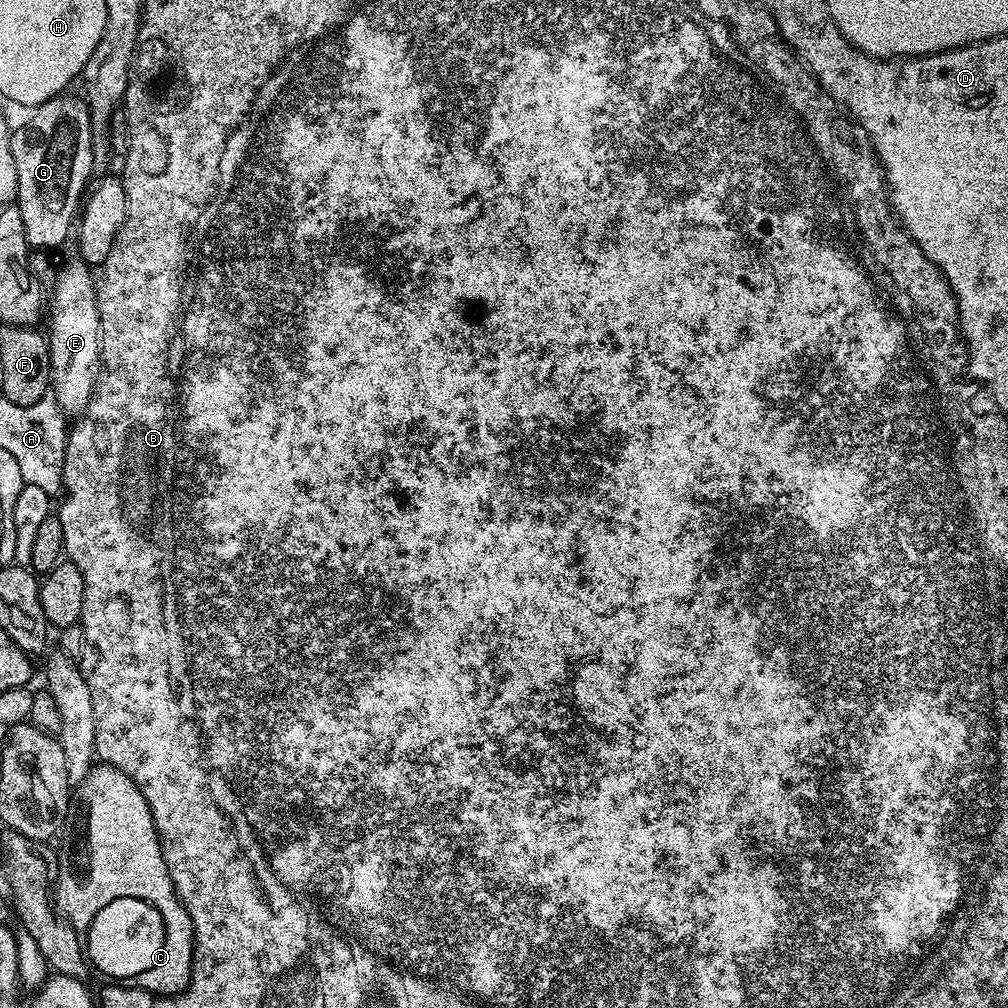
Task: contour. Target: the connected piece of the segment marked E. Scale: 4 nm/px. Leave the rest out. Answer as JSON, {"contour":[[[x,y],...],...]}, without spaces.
{"contour":[[[73,258],[73,260],[66,261],[61,268],[59,265],[54,276],[55,280],[56,285],[53,286],[52,292],[50,288],[50,312],[52,308],[52,317],[48,320],[48,328],[46,327],[50,362],[52,363],[50,388],[57,403],[65,413],[76,412],[75,414],[80,414],[87,408],[88,402],[92,398],[98,373],[102,368],[100,362],[100,315],[96,305],[94,272],[83,260]]]}

